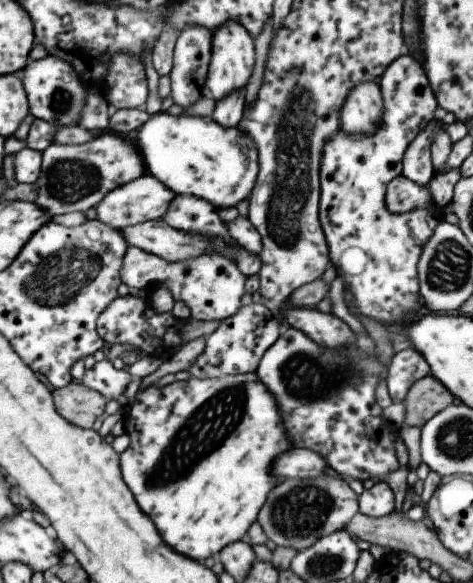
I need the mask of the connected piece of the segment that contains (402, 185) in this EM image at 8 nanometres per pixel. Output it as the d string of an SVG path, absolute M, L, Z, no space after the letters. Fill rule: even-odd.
M400 174L388 183L385 204L390 213L397 214L411 212L412 209L428 209L435 201L427 186L419 186Z

